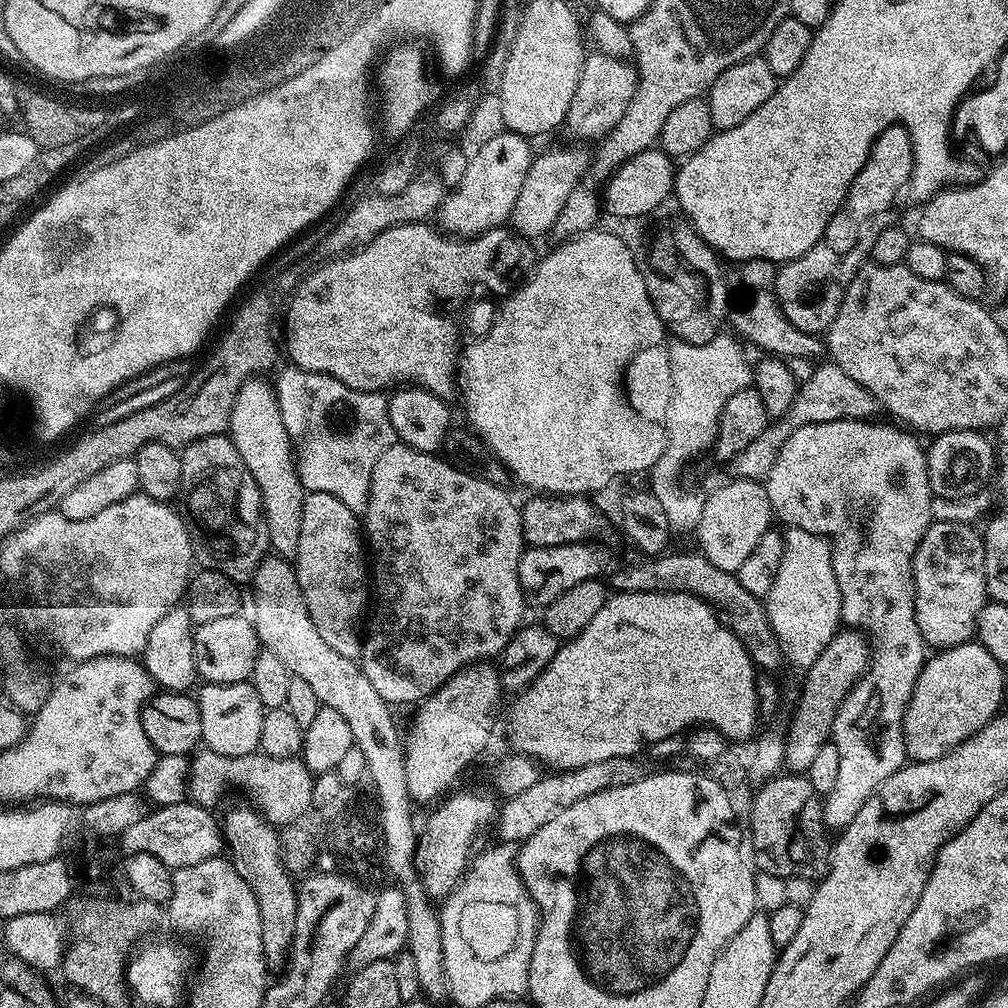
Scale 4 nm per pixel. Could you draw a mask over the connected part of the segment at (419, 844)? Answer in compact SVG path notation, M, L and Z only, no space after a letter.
M476 788L455 792L436 806L438 808L429 816L424 828L422 824L422 831L416 841L416 871L432 898L447 898L452 893L472 863L474 853L481 847L479 844L484 831L498 820L498 802L496 804L495 795L487 796Z

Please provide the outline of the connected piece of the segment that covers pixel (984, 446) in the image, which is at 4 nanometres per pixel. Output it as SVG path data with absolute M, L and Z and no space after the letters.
M950 430L944 432L941 436L932 436L926 448L928 458L928 477L930 478L930 486L932 487L932 495L936 498L945 500L957 500L963 496L974 496L977 492L985 487L984 483L988 479L993 479L994 473L998 468L998 452L992 444L987 440L985 433L980 430Z

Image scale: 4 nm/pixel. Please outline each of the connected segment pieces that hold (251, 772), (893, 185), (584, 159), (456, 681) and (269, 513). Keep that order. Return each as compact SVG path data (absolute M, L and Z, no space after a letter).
M200 750L191 757L188 766L188 796L191 803L212 810L223 798L227 784L241 784L256 799L255 807L270 823L285 826L297 823L302 817L300 815L312 808L313 779L313 772L300 758L270 758L263 754L227 756Z
M891 124L886 130L880 132L878 138L871 147L868 160L863 164L851 183L850 190L844 199L844 204L831 216L823 231L822 241L830 252L844 252L856 248L856 240L860 240L861 223L867 219L893 207L898 192L911 181L913 172L913 144L909 132L903 124Z
M568 142L557 148L548 148L544 153L533 155L530 170L526 170L526 178L522 182L522 191L518 194L518 202L514 202L514 210L510 227L521 238L532 236L548 236L554 222L558 222L558 214L562 206L566 206L566 198L575 188L581 187L590 163L590 152L583 143Z
M481 662L469 664L462 671L455 672L437 692L433 692L415 709L416 717L408 728L408 734L406 730L404 761L406 790L417 805L428 804L431 800L439 801L453 787L451 784L483 754L484 747L491 742L492 731L496 728L496 715L500 712L500 696L502 697L502 689L499 671L491 663Z
M264 378L247 380L242 390L238 390L227 435L242 462L246 462L246 470L250 470L254 482L258 482L271 551L277 556L295 558L298 554L298 537L302 535L302 506L306 491L297 472L294 440L288 436L283 425L273 385L260 379Z

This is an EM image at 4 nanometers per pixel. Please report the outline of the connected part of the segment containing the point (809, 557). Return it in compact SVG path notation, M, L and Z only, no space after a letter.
M801 528L784 532L782 566L778 566L778 578L770 586L766 607L785 661L799 670L814 666L818 654L826 650L826 642L842 628L842 598L838 594L838 578L834 578L832 545L825 537Z

